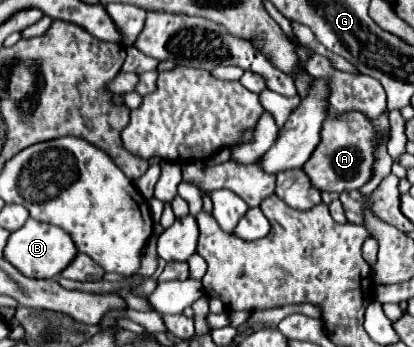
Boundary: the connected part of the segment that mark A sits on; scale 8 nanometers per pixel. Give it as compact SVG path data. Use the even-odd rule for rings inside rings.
M358 110L352 112L332 112L328 116L328 122L324 122L324 138L320 140L320 146L312 152L312 158L304 164L304 172L312 178L312 184L318 190L326 192L350 192L358 190L366 182L372 180L372 166L374 166L374 154L376 154L376 144L378 140L388 140L390 132L378 132L372 126L372 120L364 116ZM350 114L358 114L360 120L360 130L350 132L348 130L348 118Z

